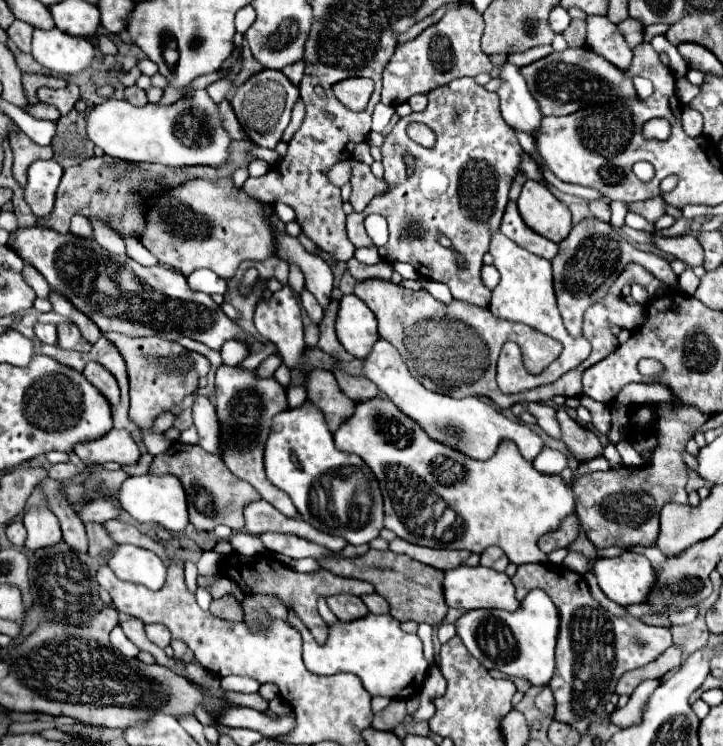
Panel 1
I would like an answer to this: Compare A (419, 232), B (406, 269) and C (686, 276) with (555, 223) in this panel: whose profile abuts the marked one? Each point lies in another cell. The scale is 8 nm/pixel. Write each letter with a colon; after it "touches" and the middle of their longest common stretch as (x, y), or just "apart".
A: touches (533, 229)
B: apart
C: apart

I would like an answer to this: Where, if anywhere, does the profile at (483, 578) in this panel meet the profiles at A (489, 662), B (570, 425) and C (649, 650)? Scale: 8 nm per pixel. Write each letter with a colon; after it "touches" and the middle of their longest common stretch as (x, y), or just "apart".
A: touches (496, 608)
B: apart
C: touches (515, 589)

